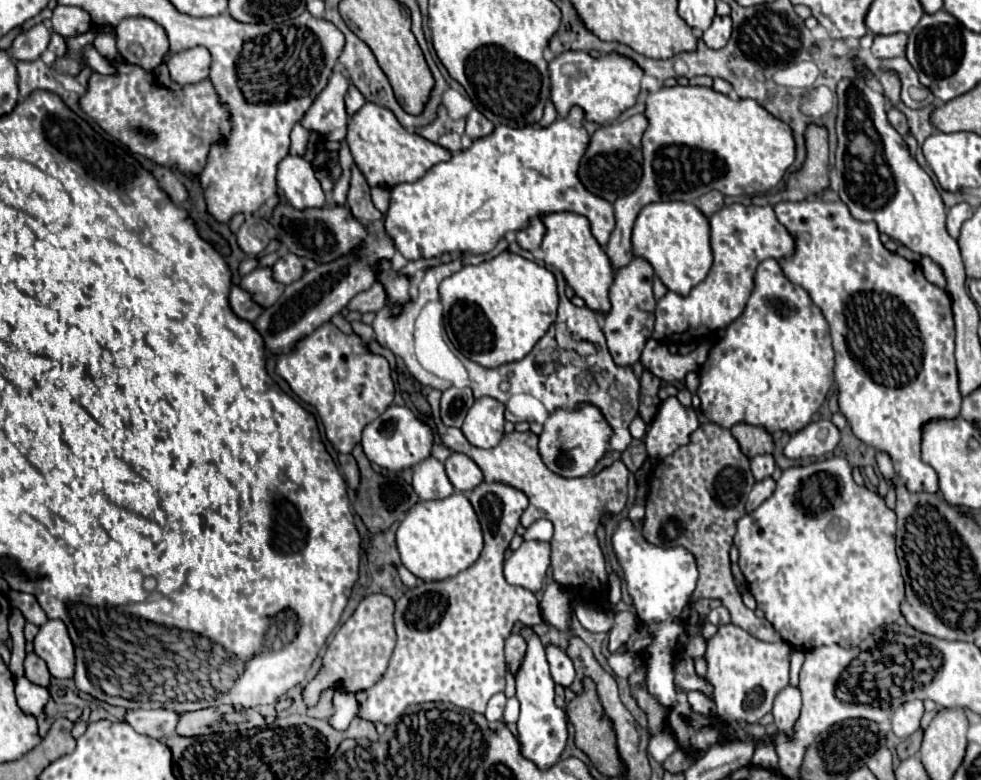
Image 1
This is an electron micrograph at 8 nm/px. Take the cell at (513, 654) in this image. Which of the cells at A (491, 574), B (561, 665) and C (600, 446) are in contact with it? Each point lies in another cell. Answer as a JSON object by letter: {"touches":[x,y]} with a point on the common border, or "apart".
{"A":{"touches":[504,653]},"B":"apart","C":"apart"}

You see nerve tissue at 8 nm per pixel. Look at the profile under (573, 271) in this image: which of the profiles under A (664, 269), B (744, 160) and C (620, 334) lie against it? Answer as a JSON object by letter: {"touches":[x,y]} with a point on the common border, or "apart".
{"A":"apart","B":{"touches":[608,258]},"C":{"touches":[608,292]}}

